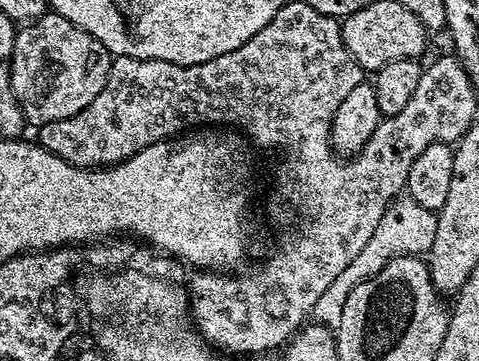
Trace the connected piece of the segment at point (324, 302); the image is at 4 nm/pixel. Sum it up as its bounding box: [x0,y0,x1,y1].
[311,199,438,327]

